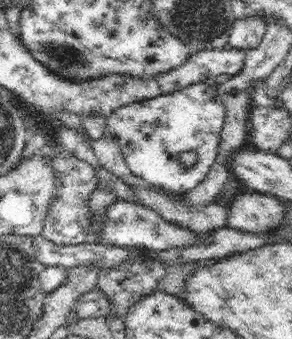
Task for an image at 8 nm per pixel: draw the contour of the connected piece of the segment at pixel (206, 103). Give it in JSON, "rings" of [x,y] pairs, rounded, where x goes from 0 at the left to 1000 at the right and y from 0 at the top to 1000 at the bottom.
{"rings":[[[709,239],[678,242],[654,248],[637,260],[613,260],[599,268],[541,277],[531,286],[507,283],[497,295],[411,313],[401,324],[390,324],[390,333],[377,345],[370,345],[366,395],[387,398],[408,416],[438,496],[466,519],[479,522],[497,546],[510,546],[514,552],[521,549],[524,558],[541,558],[548,552],[562,569],[589,578],[616,578],[616,572],[630,572],[634,566],[644,566],[644,560],[668,558],[682,543],[692,543],[699,528],[712,519],[726,481],[743,469],[753,422],[764,413],[757,389],[764,386],[777,336],[781,330],[774,327],[774,310],[767,310],[767,301],[757,295],[757,286],[743,274],[733,251]]]}

